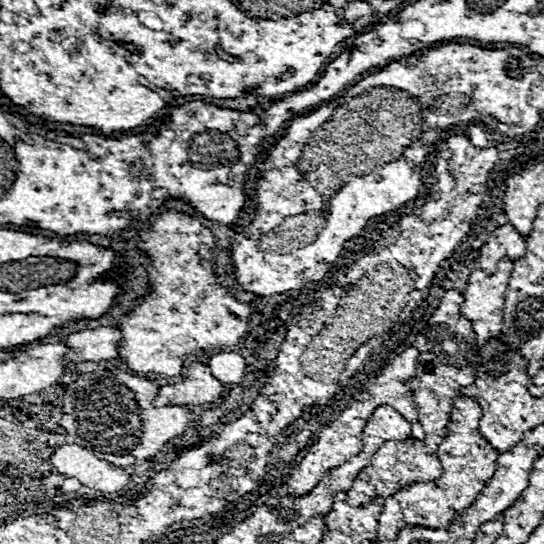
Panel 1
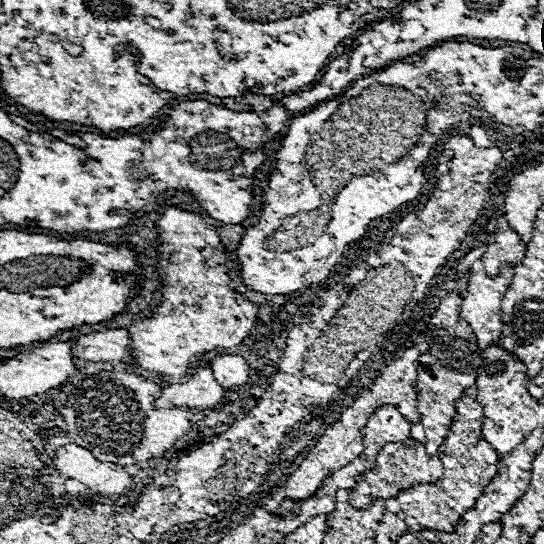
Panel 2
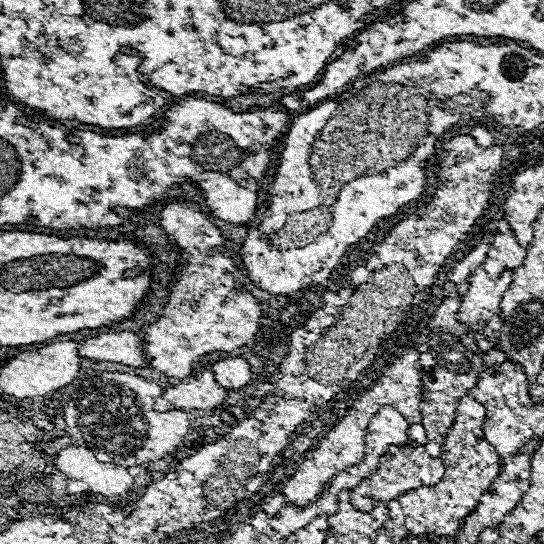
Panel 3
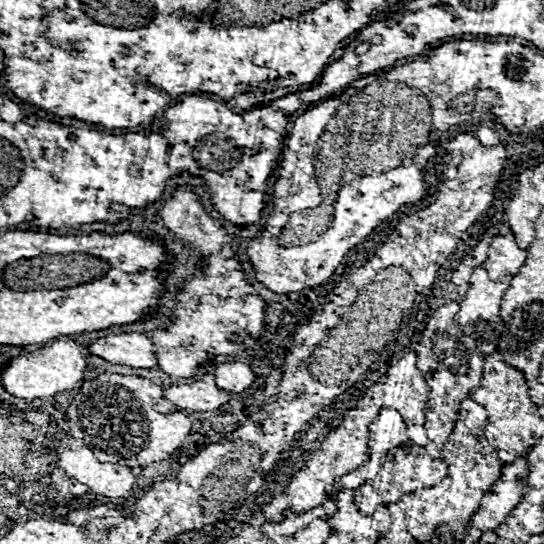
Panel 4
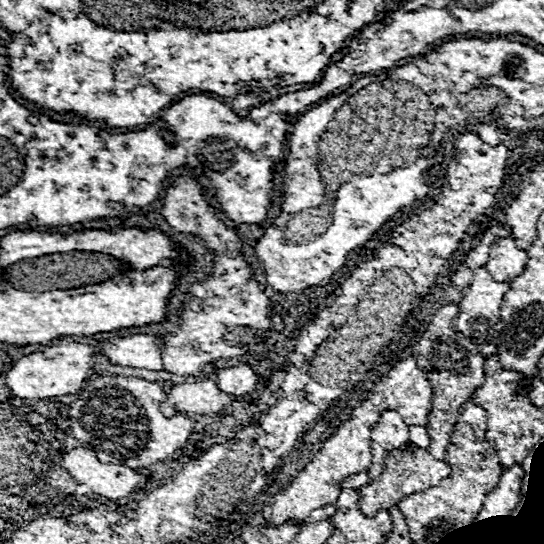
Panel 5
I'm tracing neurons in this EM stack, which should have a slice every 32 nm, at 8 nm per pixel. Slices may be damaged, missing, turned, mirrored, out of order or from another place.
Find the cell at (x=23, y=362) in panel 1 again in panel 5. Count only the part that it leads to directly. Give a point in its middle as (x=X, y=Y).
(x=61, y=370)

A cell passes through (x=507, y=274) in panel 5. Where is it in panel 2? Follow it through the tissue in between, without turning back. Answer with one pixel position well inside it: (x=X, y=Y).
(x=505, y=246)

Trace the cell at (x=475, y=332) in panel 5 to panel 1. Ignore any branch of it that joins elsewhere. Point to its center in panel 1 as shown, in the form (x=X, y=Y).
(x=484, y=299)

